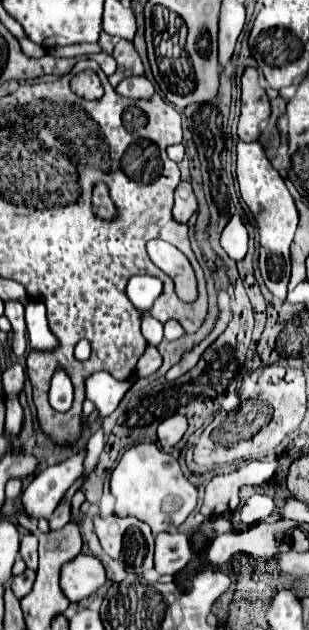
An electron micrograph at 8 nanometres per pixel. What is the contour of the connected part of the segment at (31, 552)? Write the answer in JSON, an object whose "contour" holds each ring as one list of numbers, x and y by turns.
{"contour":[[33,533,21,539,21,557,29,569,37,569,37,537]]}

